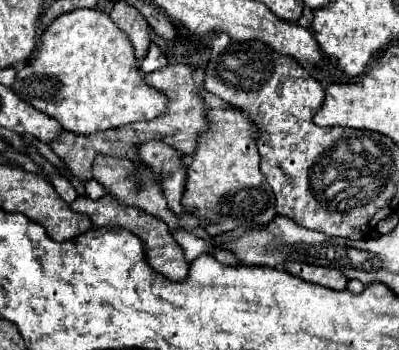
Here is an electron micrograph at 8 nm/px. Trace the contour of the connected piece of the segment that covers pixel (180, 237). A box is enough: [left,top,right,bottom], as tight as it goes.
[171,228,215,262]

